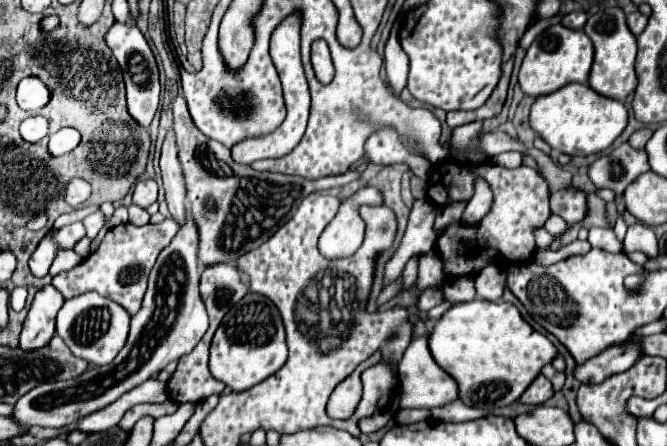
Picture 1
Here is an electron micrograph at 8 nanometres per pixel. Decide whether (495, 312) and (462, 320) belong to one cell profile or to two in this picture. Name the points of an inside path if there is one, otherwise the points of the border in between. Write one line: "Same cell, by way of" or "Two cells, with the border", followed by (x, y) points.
Same cell, by way of (477, 307)

